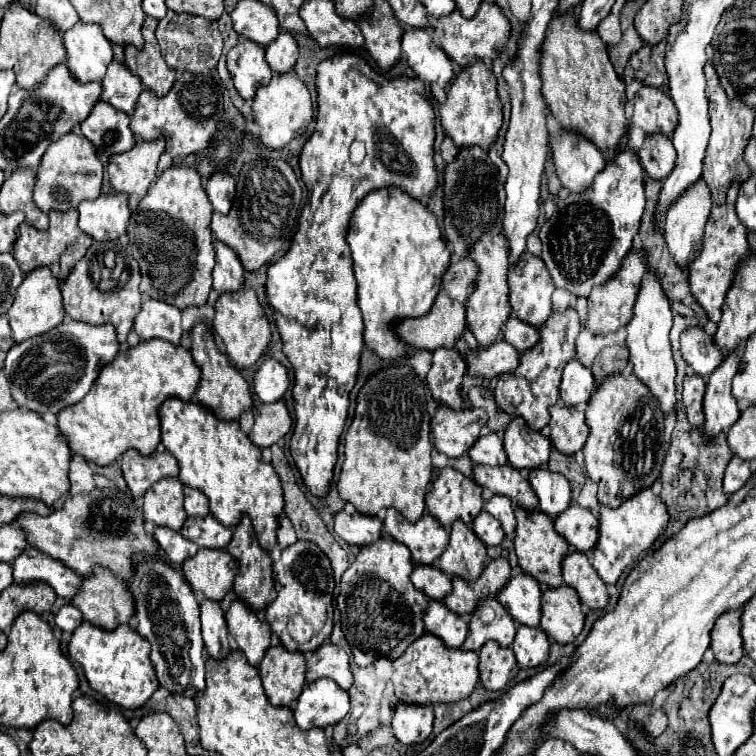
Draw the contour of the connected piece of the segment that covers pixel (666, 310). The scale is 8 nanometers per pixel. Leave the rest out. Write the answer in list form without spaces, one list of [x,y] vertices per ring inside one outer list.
[[[647,271],[637,303],[633,307],[633,319],[627,325],[627,347],[629,347],[629,361],[633,363],[633,375],[643,381],[651,395],[657,399],[659,409],[667,417],[675,411],[675,363],[671,357],[671,343],[669,343],[669,329],[671,329],[671,307],[669,301],[657,281],[657,277]]]

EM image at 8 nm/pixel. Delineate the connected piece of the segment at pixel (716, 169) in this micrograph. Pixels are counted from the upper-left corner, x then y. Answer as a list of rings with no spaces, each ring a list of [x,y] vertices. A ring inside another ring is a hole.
[[[711,63],[705,65],[705,77],[707,77],[707,95],[709,95],[711,137],[709,137],[709,145],[707,145],[705,159],[703,159],[703,179],[707,181],[709,189],[711,189],[713,203],[723,205],[731,183],[743,183],[751,175],[747,163],[743,161],[743,149],[751,139],[753,109],[745,107],[745,103],[741,103],[739,99],[731,99],[731,101],[727,99]]]

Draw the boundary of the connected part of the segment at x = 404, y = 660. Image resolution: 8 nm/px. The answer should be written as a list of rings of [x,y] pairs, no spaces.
[[[425,633],[407,651],[393,661],[391,683],[395,687],[395,697],[401,703],[413,705],[437,705],[437,703],[457,703],[473,693],[477,687],[477,653],[463,649],[449,649],[443,643]]]

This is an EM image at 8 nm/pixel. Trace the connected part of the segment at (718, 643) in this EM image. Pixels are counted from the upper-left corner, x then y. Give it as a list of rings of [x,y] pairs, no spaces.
[[[741,609],[725,611],[713,631],[711,631],[711,649],[717,661],[737,663],[743,657],[743,639],[741,639]]]

